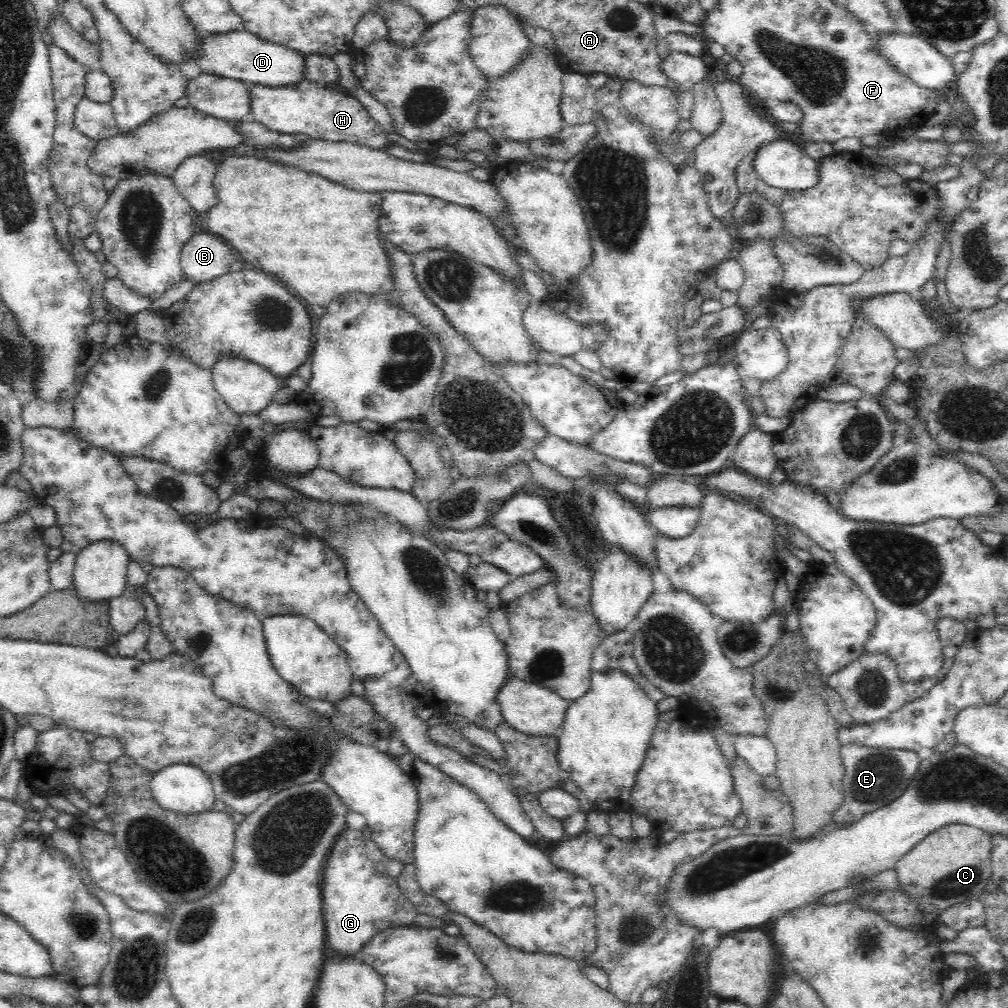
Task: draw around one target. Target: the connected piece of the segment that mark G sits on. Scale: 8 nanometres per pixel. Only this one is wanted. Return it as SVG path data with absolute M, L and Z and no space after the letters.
M348 823L338 834L330 854L326 856L321 873L322 913L326 927L326 947L336 954L353 955L362 949L378 932L394 927L412 925L418 914L399 888L398 879L372 882L377 868L365 853L365 839L361 830L352 829Z

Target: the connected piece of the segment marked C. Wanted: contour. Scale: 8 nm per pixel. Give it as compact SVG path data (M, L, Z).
M951 824L943 826L919 842L908 854L896 862L898 883L905 894L916 902L926 914L938 916L944 910L966 900L978 899L985 893L986 884L992 880L990 835L973 826Z

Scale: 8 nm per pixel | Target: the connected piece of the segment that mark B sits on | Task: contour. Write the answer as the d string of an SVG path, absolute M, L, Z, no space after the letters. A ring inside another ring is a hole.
M210 232L194 235L183 246L181 267L186 279L193 283L205 283L230 271L234 262L233 250L224 240Z

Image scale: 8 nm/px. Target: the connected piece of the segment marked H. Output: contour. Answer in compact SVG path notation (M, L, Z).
M304 79L285 87L250 86L250 118L269 131L287 135L306 135L310 141L351 142L387 152L392 141L388 133L372 118L366 107L354 97L325 84Z

